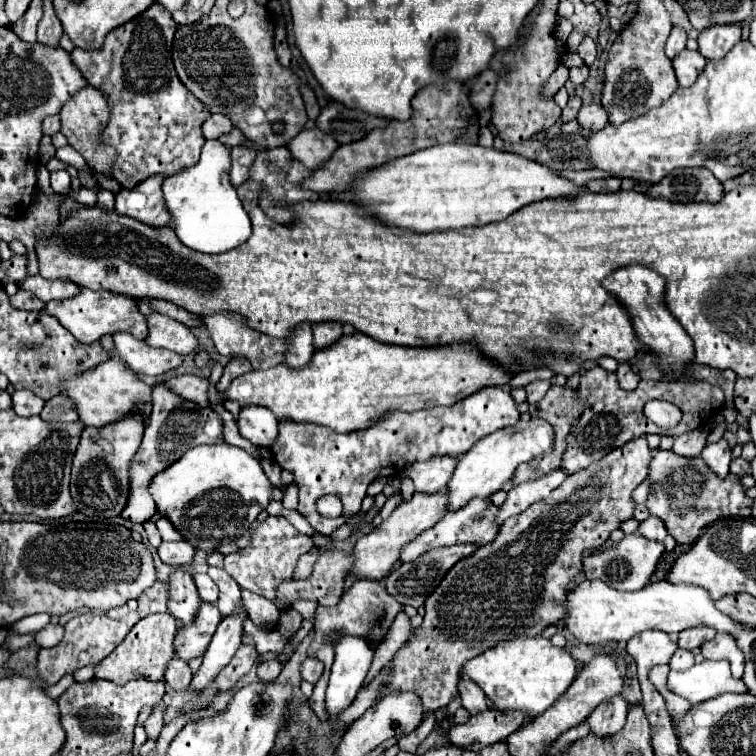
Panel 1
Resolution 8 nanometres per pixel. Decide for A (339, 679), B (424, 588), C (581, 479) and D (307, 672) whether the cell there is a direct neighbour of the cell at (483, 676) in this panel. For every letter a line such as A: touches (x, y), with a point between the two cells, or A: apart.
A: apart
B: apart
C: touches (495, 646)
D: apart

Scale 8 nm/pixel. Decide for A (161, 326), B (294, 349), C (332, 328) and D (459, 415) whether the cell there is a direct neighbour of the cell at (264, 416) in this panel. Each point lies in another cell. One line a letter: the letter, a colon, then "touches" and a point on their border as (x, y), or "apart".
A: apart
B: apart
C: apart
D: touches (277, 434)

